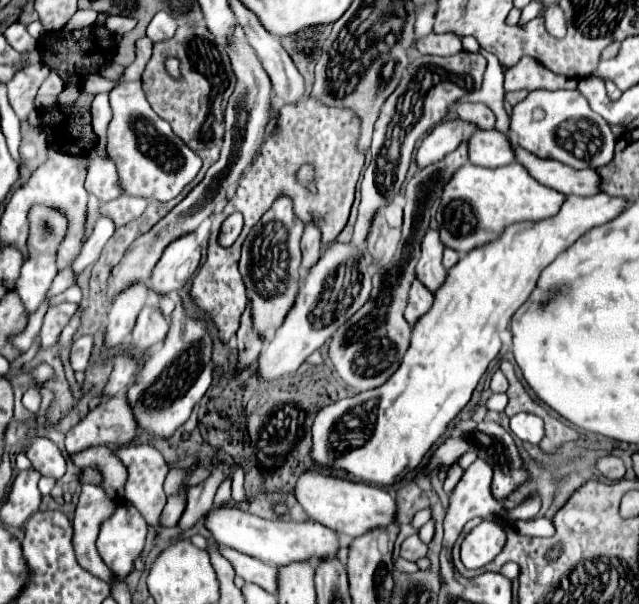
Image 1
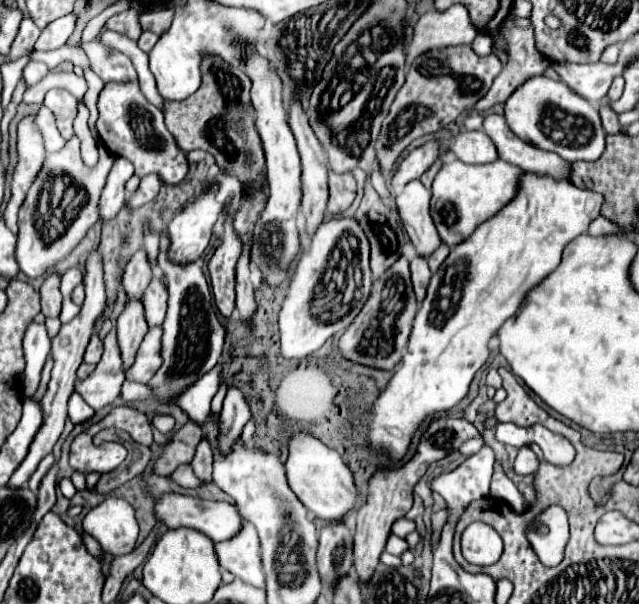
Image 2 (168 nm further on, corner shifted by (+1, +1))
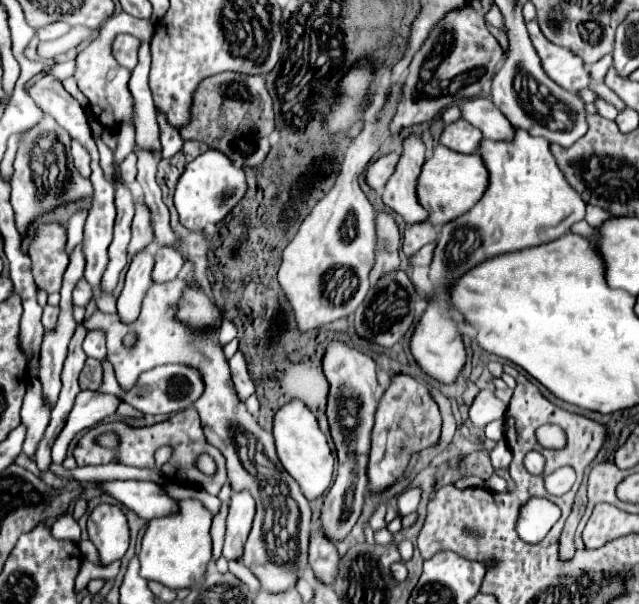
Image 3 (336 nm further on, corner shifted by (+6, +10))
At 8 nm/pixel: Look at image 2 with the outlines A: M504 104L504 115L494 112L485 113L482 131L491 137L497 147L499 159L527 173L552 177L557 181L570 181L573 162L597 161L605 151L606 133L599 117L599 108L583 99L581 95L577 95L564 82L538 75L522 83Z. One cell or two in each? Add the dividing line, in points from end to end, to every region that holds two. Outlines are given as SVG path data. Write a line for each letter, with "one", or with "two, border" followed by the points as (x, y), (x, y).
A: two, border (504, 115), (507, 126), (521, 139), (544, 150), (556, 152), (571, 164)

